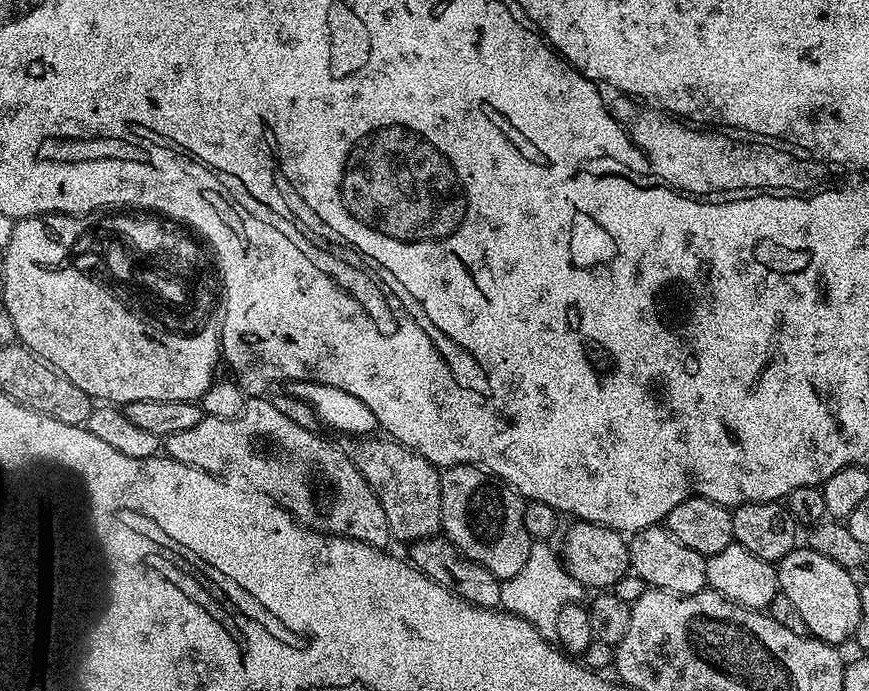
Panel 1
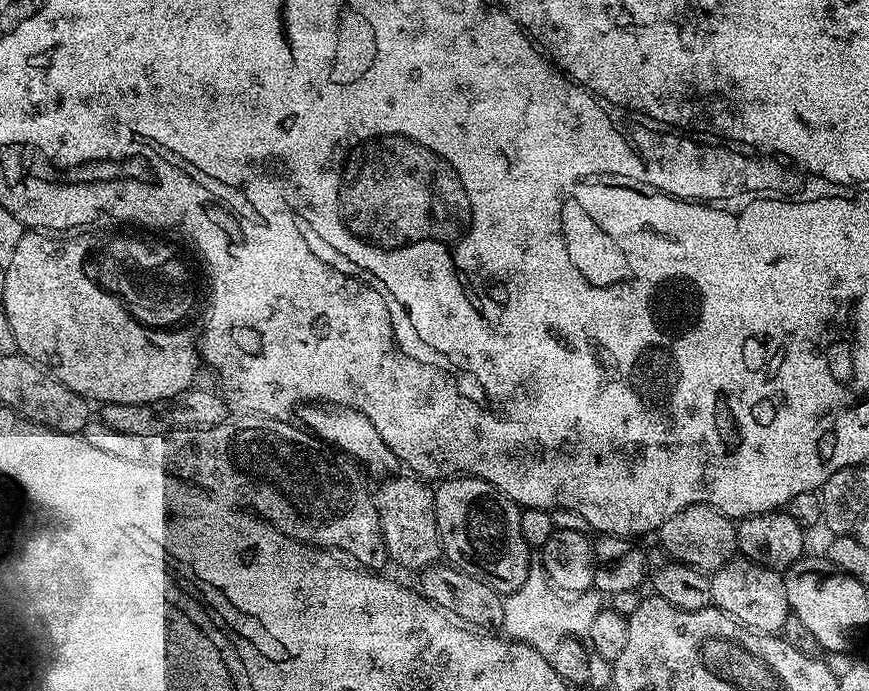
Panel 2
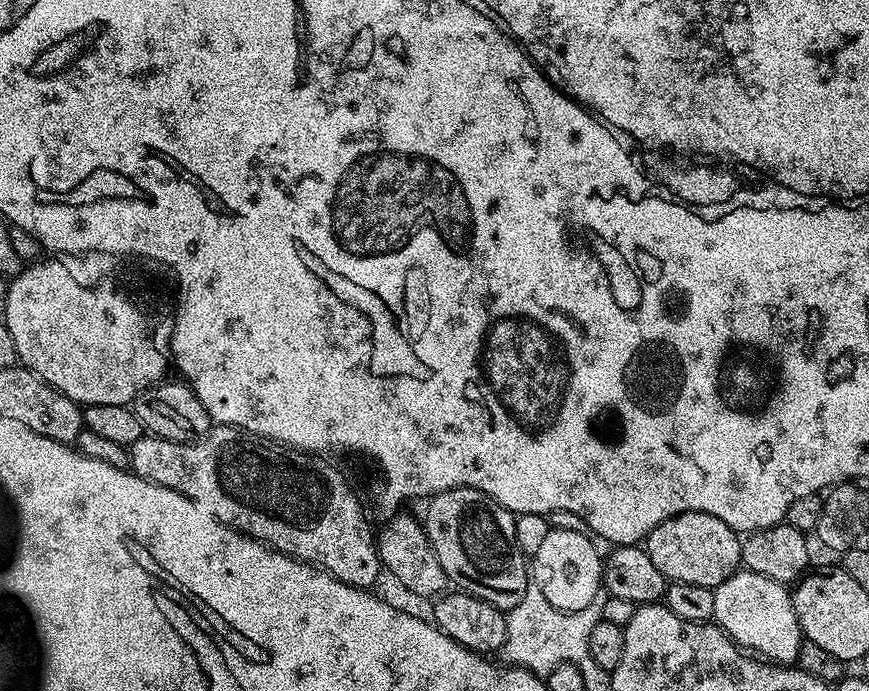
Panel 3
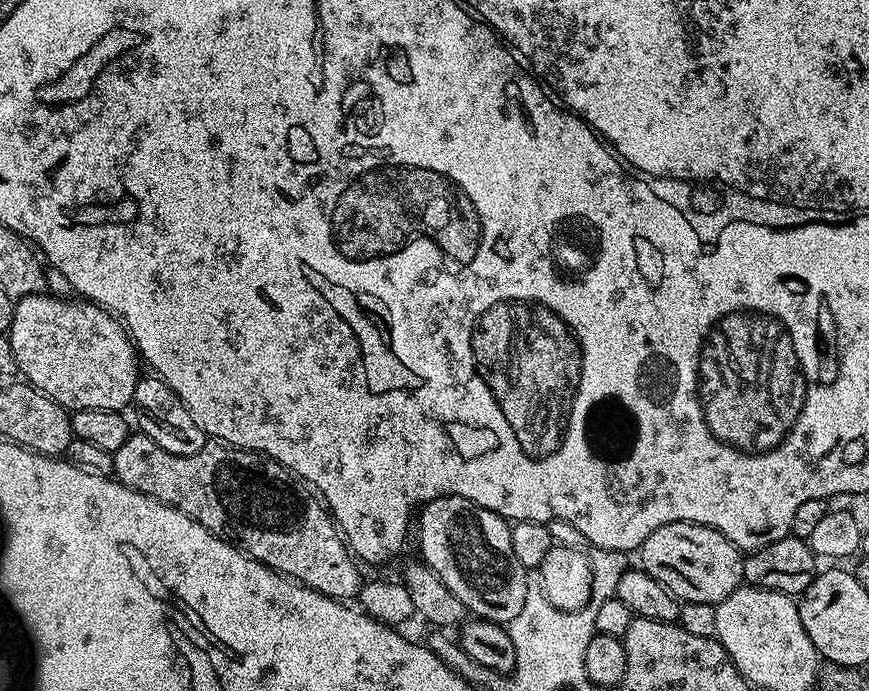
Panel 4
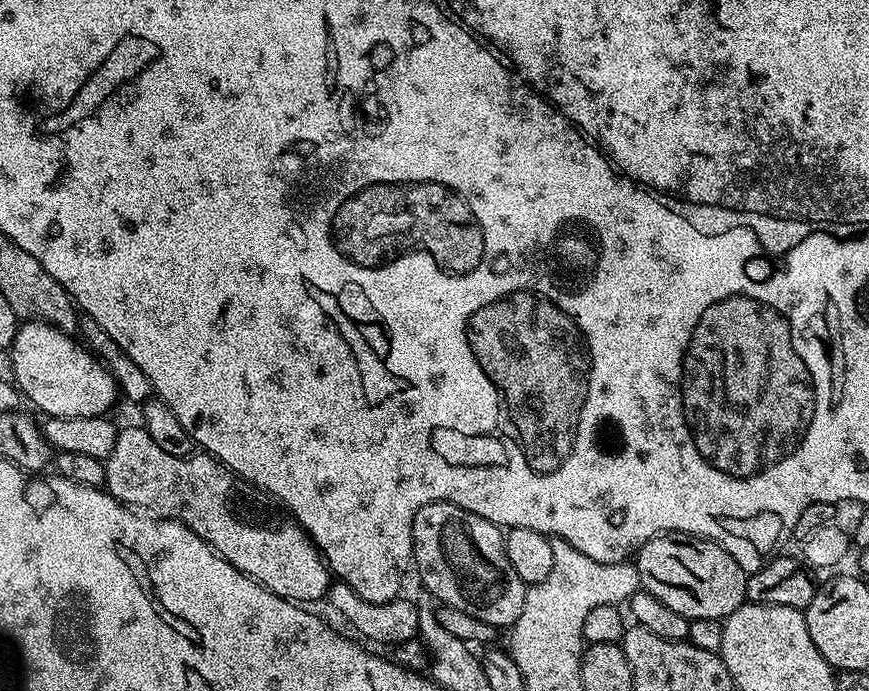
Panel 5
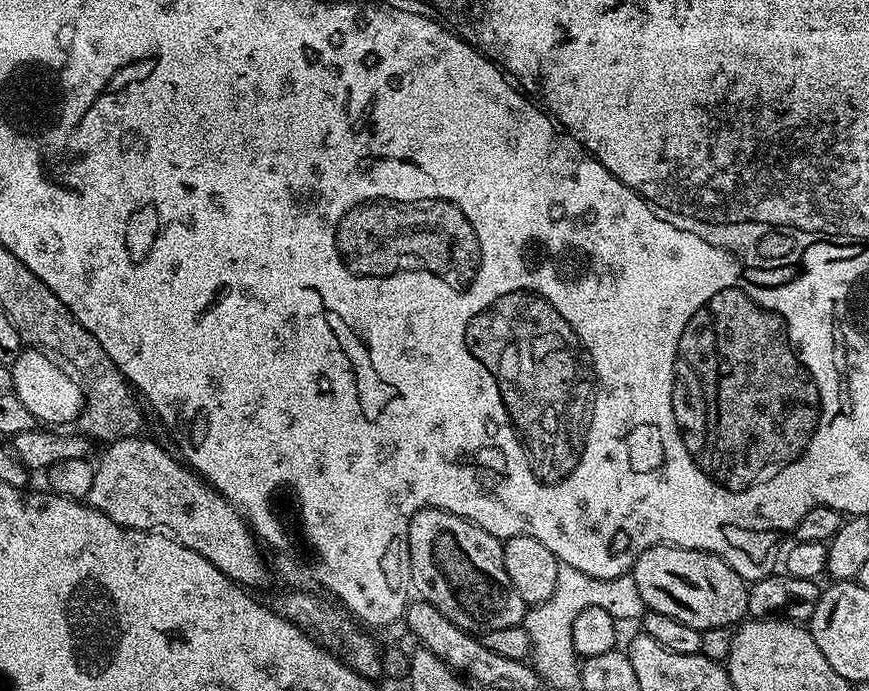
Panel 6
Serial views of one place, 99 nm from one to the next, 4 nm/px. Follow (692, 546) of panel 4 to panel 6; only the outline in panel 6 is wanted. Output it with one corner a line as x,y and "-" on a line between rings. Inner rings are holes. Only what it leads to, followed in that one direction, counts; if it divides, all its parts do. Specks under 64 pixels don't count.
656,544
636,559
630,574
634,582
638,582
638,594
642,594
642,602
647,611
666,614
686,626
694,626
701,630
732,628
748,616
749,585
722,557
714,555
713,552
679,548
673,544

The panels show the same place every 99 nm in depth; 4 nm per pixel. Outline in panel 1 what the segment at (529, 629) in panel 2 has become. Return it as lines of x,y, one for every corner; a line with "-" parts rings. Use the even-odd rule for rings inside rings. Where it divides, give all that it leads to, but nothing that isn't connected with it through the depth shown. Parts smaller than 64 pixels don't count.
533,540
530,554
526,558
522,570
518,570
518,574
514,574
514,578
500,582
502,590
500,608
530,622
541,634
551,633
555,629
558,610
562,610
562,606
583,601
585,599
583,596
586,596
586,589
570,575
558,555
557,549
555,552
551,548
552,546
546,540

